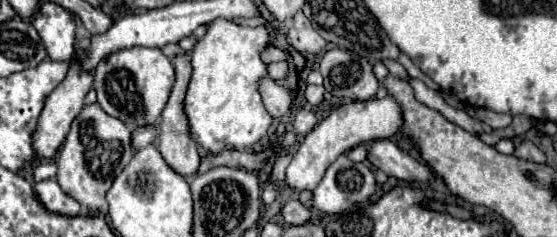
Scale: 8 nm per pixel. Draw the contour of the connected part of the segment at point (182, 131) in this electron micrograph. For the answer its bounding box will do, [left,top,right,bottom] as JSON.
[159,54,199,176]

